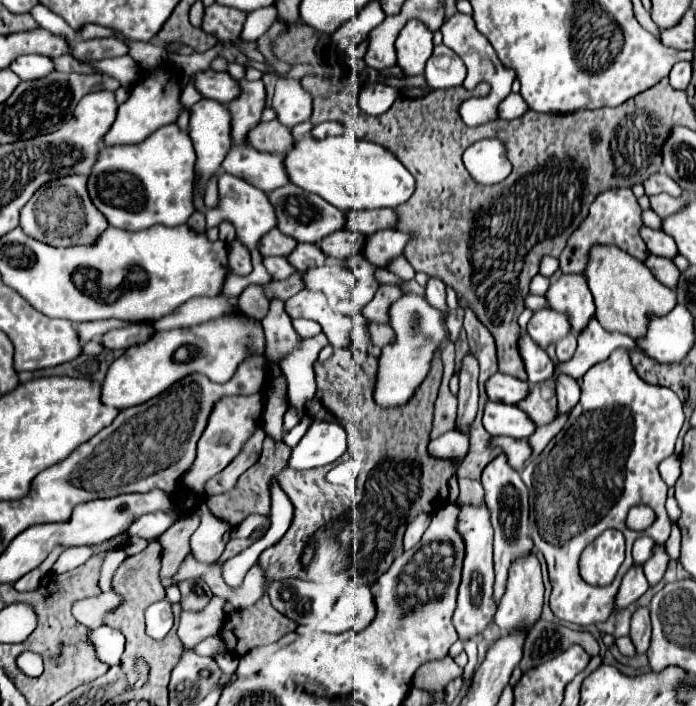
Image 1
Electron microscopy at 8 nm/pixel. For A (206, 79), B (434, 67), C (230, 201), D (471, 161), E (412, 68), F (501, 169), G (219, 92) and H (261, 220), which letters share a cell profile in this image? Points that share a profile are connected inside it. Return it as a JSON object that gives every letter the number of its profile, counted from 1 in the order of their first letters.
{"A":1,"B":2,"C":3,"D":4,"E":5,"F":4,"G":1,"H":3}

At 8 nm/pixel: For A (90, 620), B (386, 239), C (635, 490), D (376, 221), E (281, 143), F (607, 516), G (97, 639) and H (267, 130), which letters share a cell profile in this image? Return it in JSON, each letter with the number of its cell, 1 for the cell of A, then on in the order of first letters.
{"A":1,"B":2,"C":3,"D":4,"E":5,"F":3,"G":6,"H":5}

